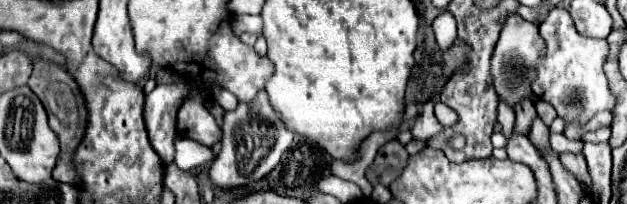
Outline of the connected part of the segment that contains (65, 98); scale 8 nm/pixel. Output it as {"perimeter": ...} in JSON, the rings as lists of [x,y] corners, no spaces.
{"perimeter":[[[38,61],[34,65],[32,77],[28,81],[28,87],[36,93],[36,95],[44,95],[44,107],[48,111],[48,119],[50,119],[50,127],[54,129],[54,133],[60,139],[60,159],[52,171],[52,177],[60,183],[70,183],[70,185],[80,185],[80,175],[76,171],[76,163],[74,163],[74,151],[80,145],[80,141],[84,139],[86,127],[88,127],[88,107],[86,107],[86,99],[80,91],[80,85],[74,81],[74,77],[56,67],[50,65],[46,61]]]}

